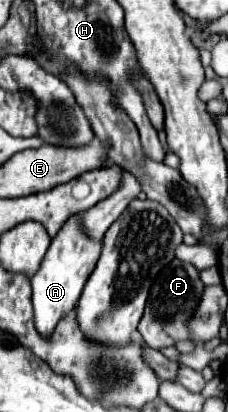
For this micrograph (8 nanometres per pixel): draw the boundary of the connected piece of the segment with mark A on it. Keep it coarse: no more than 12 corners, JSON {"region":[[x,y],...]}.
{"region":[[68,218],[32,278],[36,330],[48,336],[82,294],[102,240]]}

